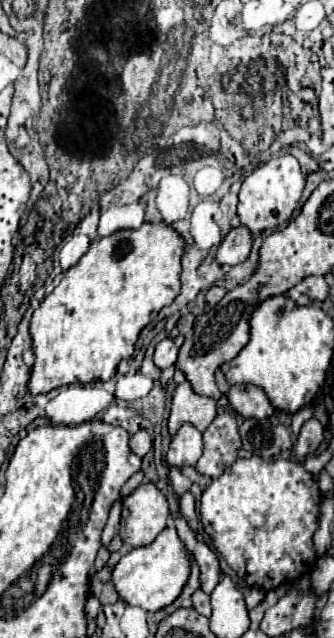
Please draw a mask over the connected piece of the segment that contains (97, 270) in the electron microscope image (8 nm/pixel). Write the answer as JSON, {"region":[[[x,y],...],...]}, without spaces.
{"region":[[[143,223],[139,229],[121,229],[109,237],[91,241],[89,251],[77,265],[65,271],[61,283],[33,313],[31,339],[35,363],[27,383],[29,393],[39,395],[61,385],[111,379],[117,363],[133,355],[141,329],[179,295],[179,253],[183,253],[183,239],[165,223]]]}

